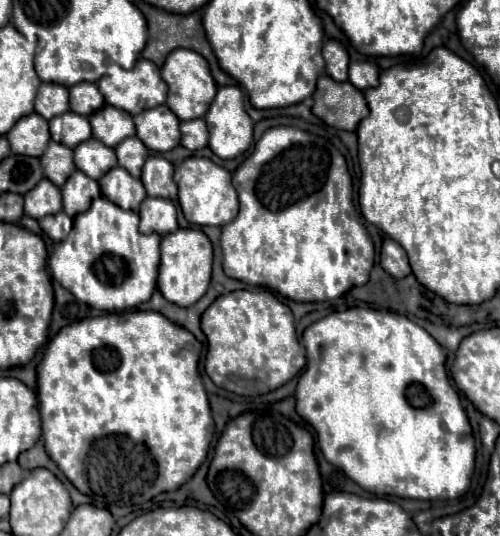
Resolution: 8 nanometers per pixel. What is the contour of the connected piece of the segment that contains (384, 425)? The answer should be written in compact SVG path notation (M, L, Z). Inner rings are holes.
M352 307L342 313L330 313L324 319L312 323L304 331L301 343L306 349L306 367L296 387L296 411L302 419L306 419L314 427L318 435L318 445L328 463L342 469L362 489L376 495L396 495L396 497L408 497L408 499L456 499L468 491L470 477L474 471L474 455L476 455L474 437L472 437L468 417L460 405L460 397L446 377L444 349L436 343L434 337L430 337L422 327L418 327L414 321L410 321L404 315L398 315L392 311Z

